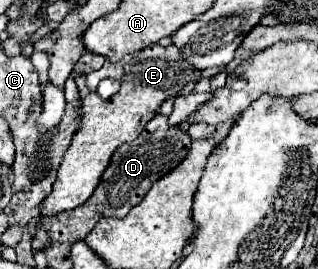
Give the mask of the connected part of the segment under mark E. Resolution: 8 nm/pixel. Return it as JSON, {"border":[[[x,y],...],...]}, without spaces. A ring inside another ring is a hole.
{"border":[[[151,45],[131,55],[127,71],[121,79],[121,89],[109,101],[103,101],[97,93],[89,93],[91,99],[83,99],[81,107],[81,127],[75,131],[69,149],[63,153],[63,163],[57,169],[57,179],[51,193],[41,203],[43,215],[53,217],[61,211],[69,211],[85,203],[99,185],[113,151],[121,143],[133,141],[143,131],[145,123],[153,119],[159,105],[165,99],[175,97],[177,91],[185,83],[195,81],[197,75],[199,71],[185,63],[181,51],[175,45]]]}

